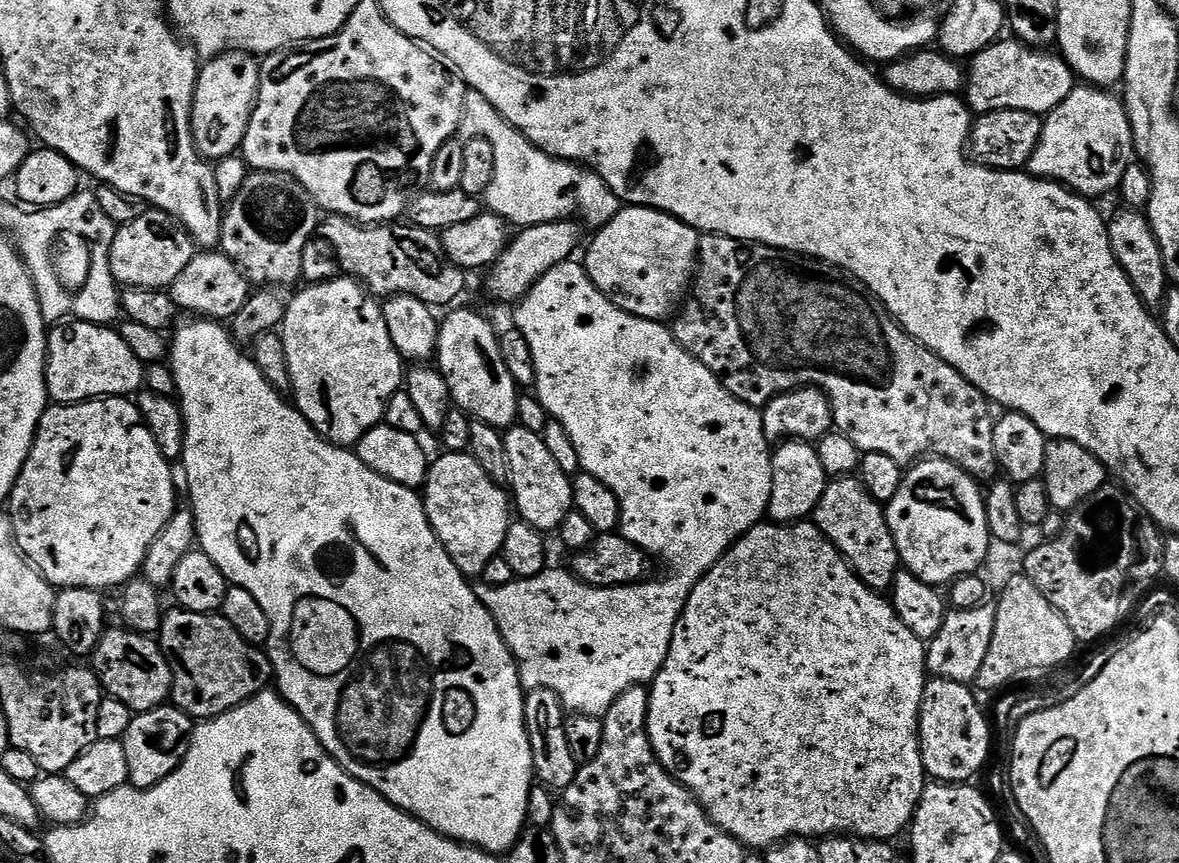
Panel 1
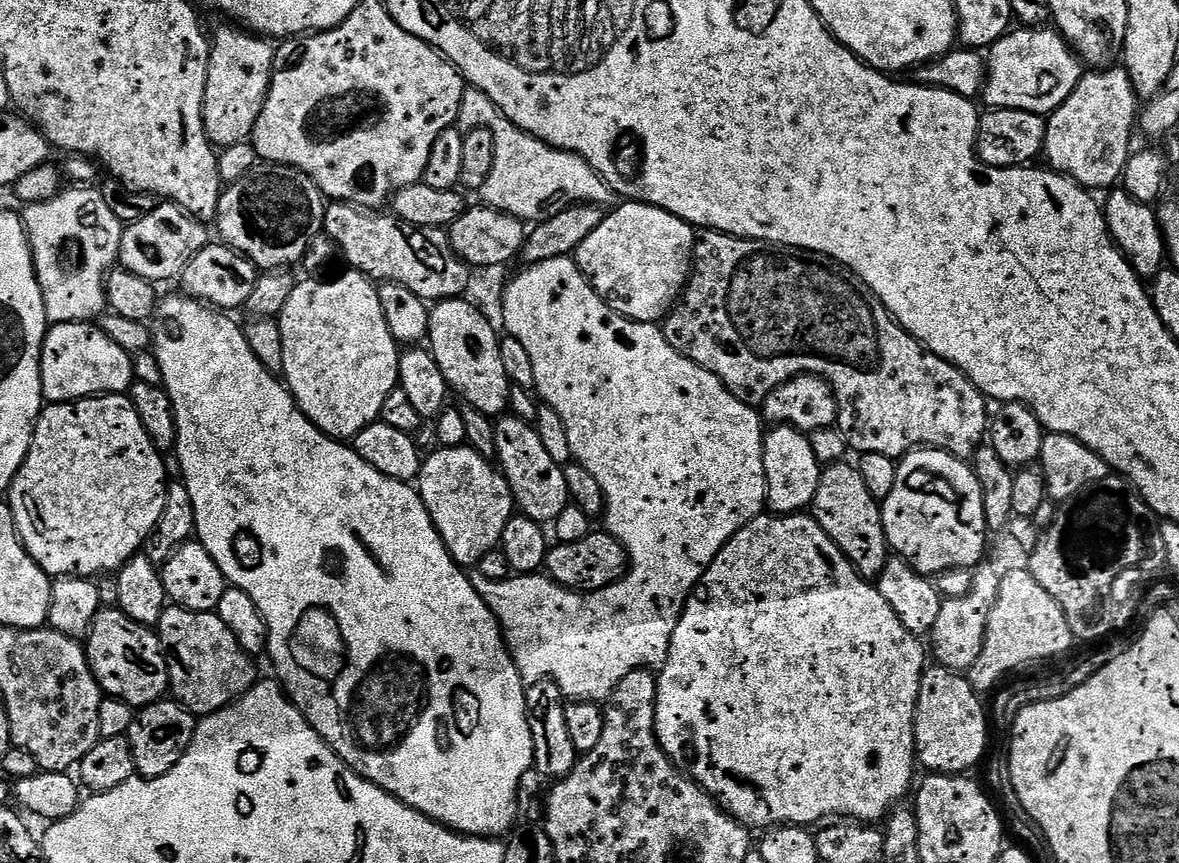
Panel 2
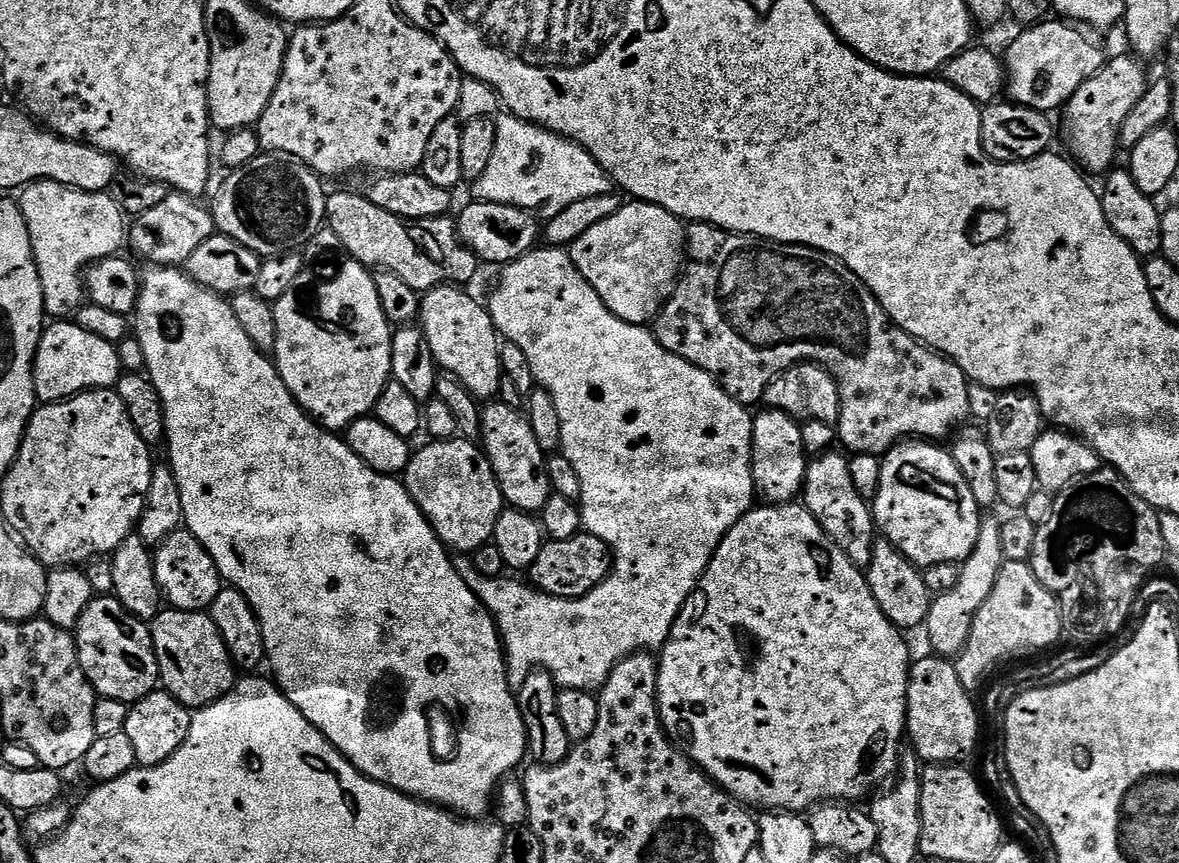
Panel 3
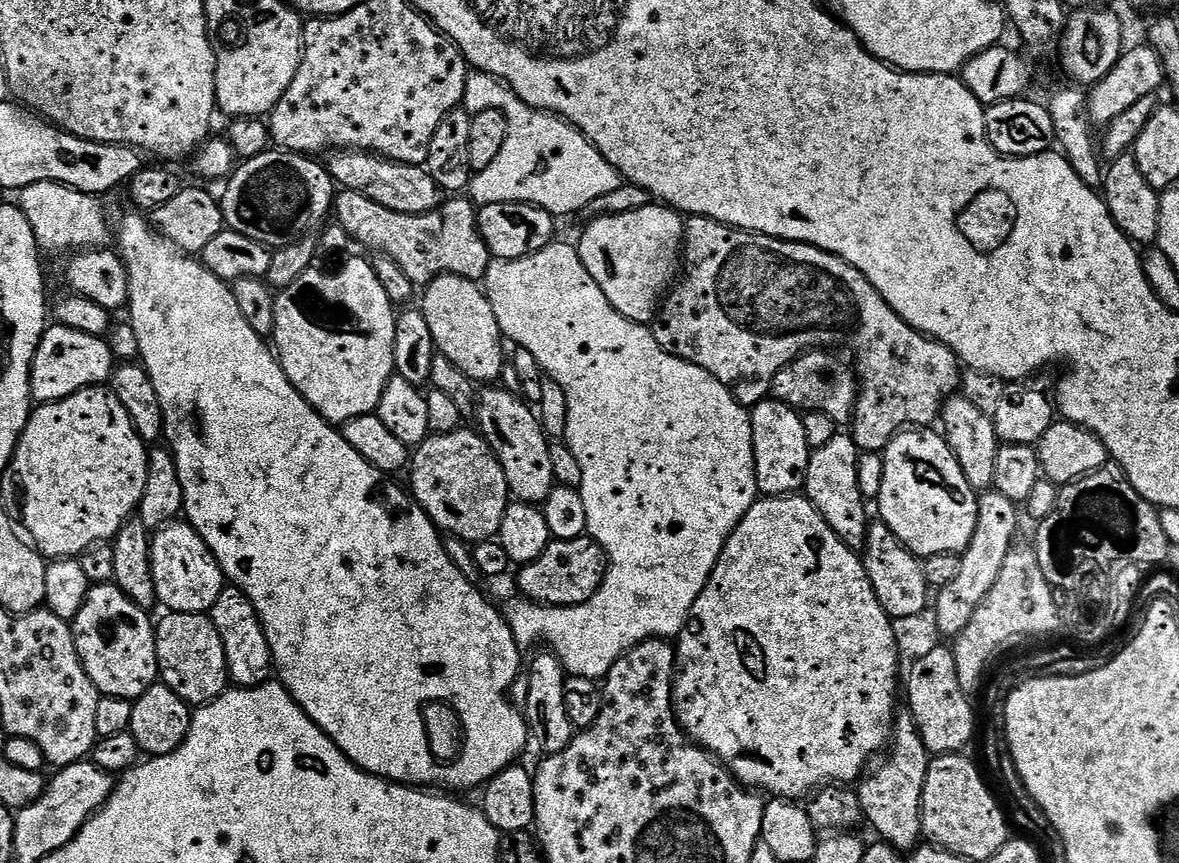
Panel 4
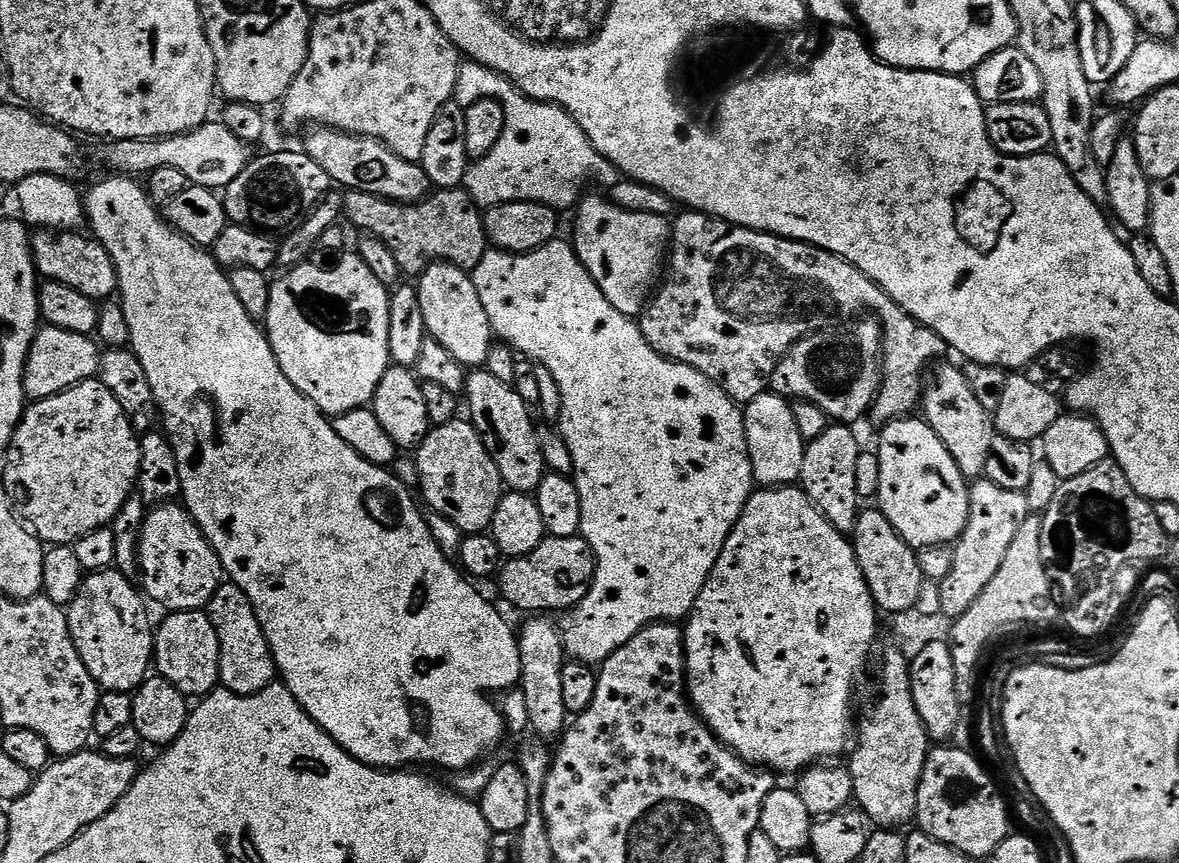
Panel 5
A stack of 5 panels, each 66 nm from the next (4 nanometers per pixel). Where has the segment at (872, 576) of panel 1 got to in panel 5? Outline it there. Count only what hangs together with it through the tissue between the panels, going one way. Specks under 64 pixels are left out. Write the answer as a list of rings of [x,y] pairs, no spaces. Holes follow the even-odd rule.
[[[830,426],[818,438],[807,441],[799,483],[817,510],[840,532],[851,534],[862,511],[862,501],[856,489],[858,458],[862,445],[856,441],[851,427]]]

